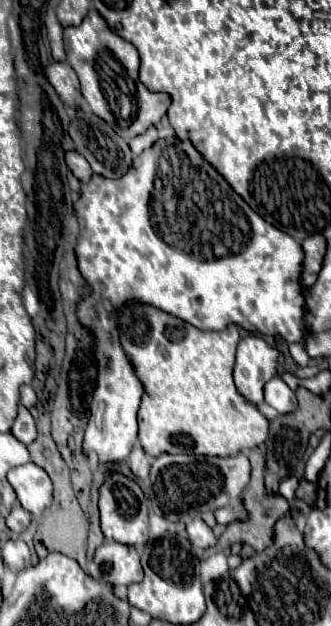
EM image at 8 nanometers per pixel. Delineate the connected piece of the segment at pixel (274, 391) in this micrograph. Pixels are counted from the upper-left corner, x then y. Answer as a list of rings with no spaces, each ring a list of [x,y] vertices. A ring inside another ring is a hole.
[[[273,377],[265,385],[265,401],[275,407],[279,413],[291,413],[295,409],[295,393],[281,377]]]

